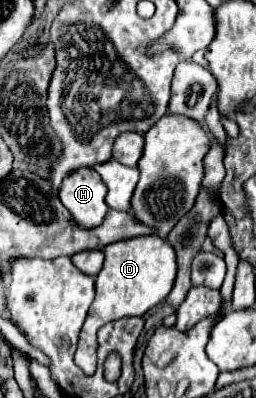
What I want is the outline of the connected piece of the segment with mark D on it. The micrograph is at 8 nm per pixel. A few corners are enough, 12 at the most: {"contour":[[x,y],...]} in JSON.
{"contour":[[157,234],[113,242],[95,280],[75,364],[91,376],[95,332],[143,316],[175,282]]}

